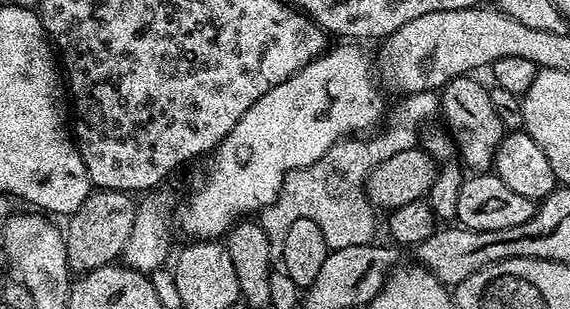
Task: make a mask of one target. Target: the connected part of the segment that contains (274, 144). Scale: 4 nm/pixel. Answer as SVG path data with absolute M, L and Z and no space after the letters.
M343 41L338 45L340 47L332 46L313 61L309 61L309 65L293 73L293 77L269 89L269 93L257 100L220 141L213 155L215 164L211 167L211 176L188 197L184 207L182 204L178 208L177 223L179 219L184 233L191 235L187 237L195 241L215 241L226 236L236 223L244 217L254 216L251 215L254 211L269 206L278 197L279 190L287 179L287 171L295 171L298 167L311 168L344 137L367 133L363 131L370 127L378 128L384 122L383 95L375 88L376 72L373 70L372 56L370 59L359 48L362 46L351 41Z

